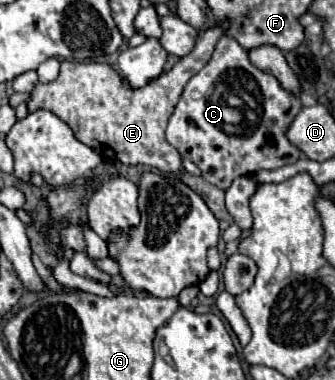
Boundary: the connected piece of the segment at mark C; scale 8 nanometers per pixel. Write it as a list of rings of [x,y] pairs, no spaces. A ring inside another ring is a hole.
[[[221,36],[211,60],[187,82],[181,100],[169,120],[167,140],[181,152],[183,158],[195,162],[201,168],[203,180],[221,190],[227,190],[231,182],[239,176],[249,176],[259,170],[275,170],[287,164],[295,164],[299,160],[301,150],[287,138],[287,130],[299,110],[299,98],[293,98],[289,92],[285,92],[279,86],[277,78],[257,70],[249,62],[247,52],[233,38]]]

